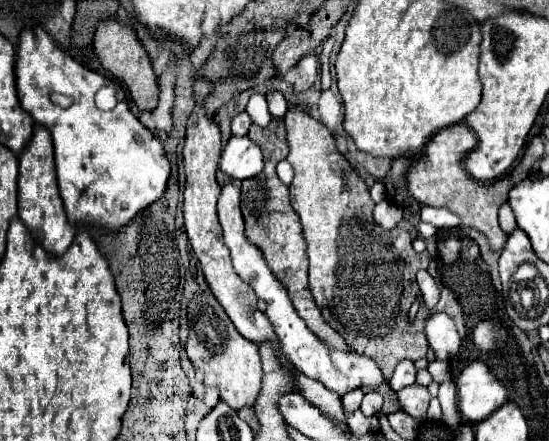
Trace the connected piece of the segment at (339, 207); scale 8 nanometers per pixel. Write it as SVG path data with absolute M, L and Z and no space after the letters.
M289 108L285 114L285 128L289 140L289 156L287 160L295 168L295 178L291 182L291 206L299 214L299 222L303 228L303 236L307 242L309 256L309 288L313 298L323 314L323 320L343 336L351 350L373 358L383 378L389 380L397 362L401 360L417 360L427 354L427 338L415 336L397 336L397 322L409 322L409 308L419 298L419 286L415 282L415 274L419 268L437 276L437 262L429 252L417 254L411 248L411 236L403 228L395 228L391 232L381 230L371 210L375 202L369 196L367 184L353 172L345 156L341 156L335 148L335 138L331 130L327 130L319 120L307 114L307 108Z

